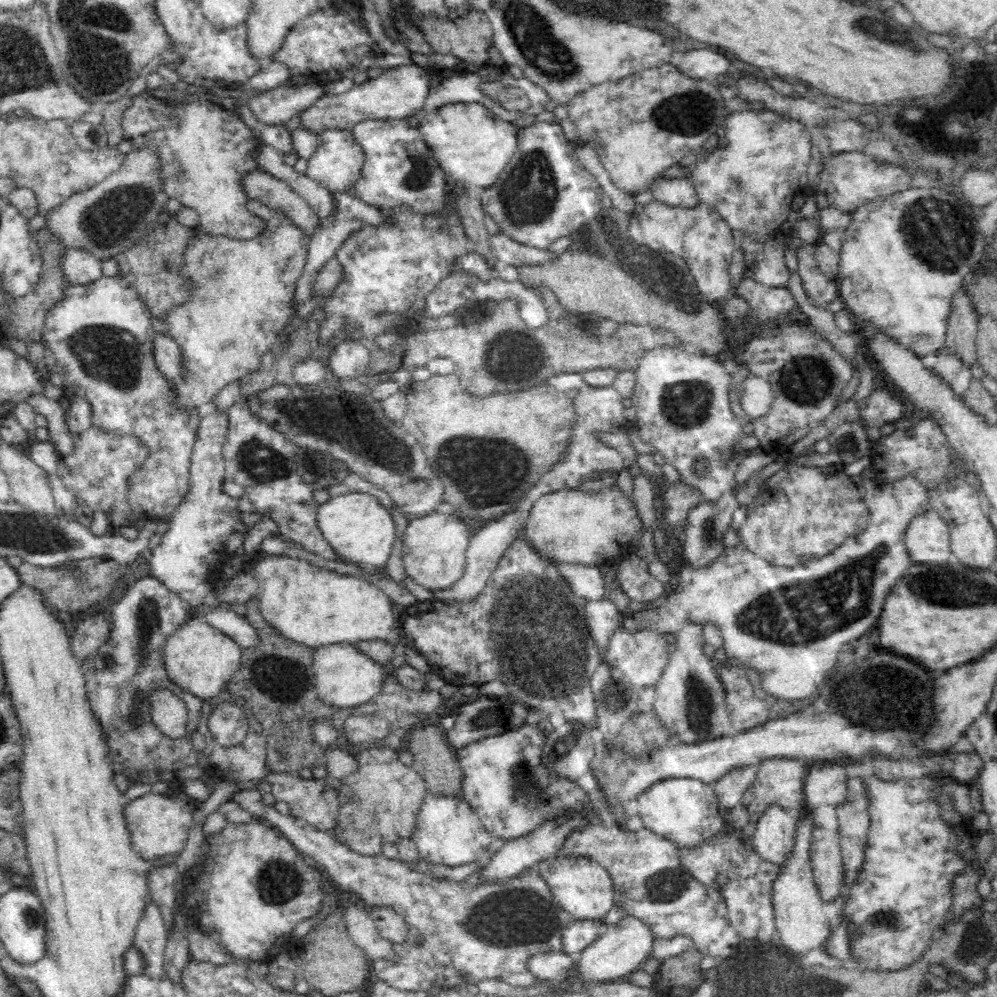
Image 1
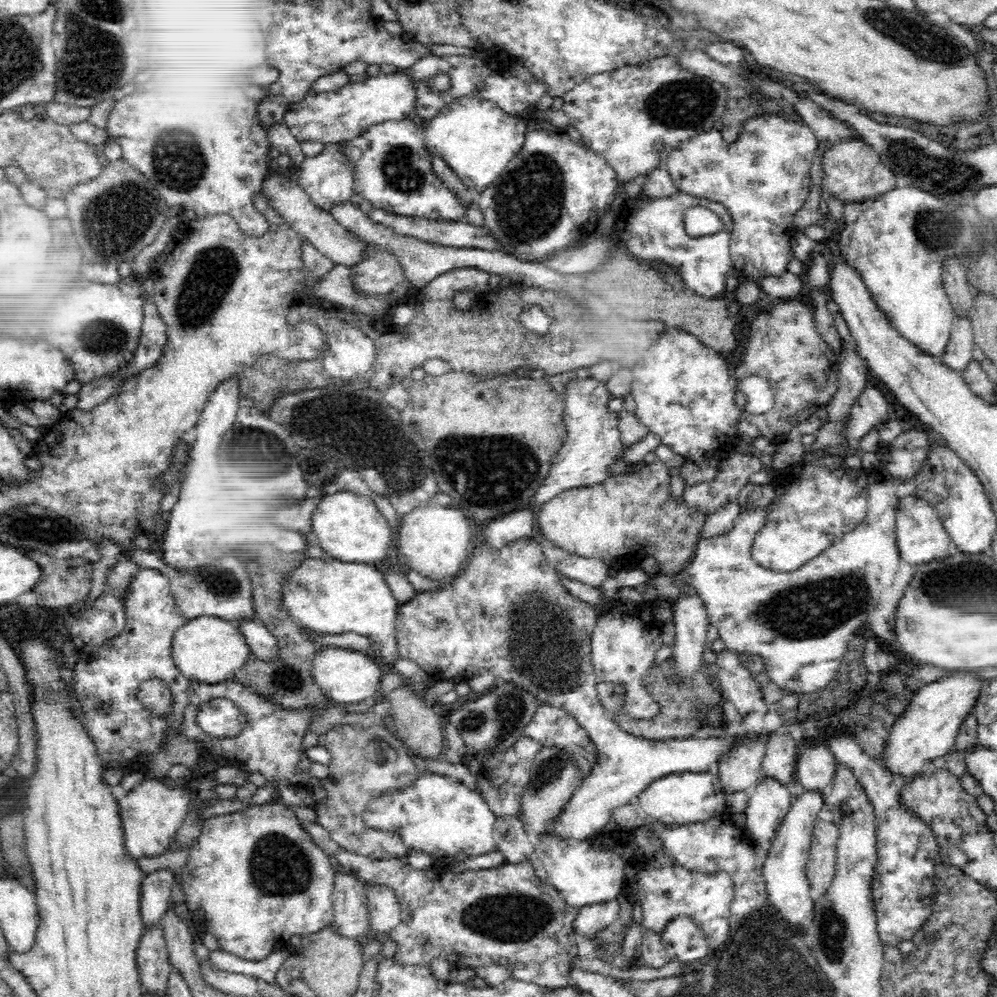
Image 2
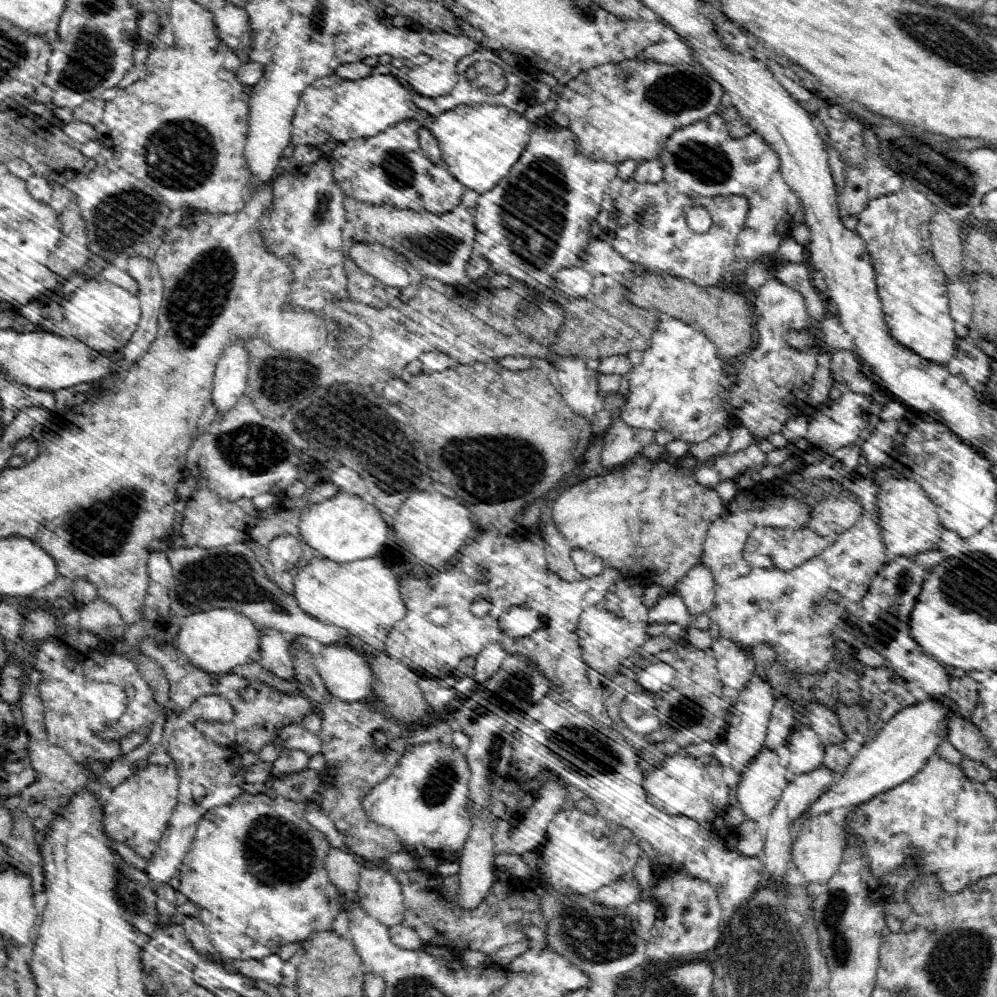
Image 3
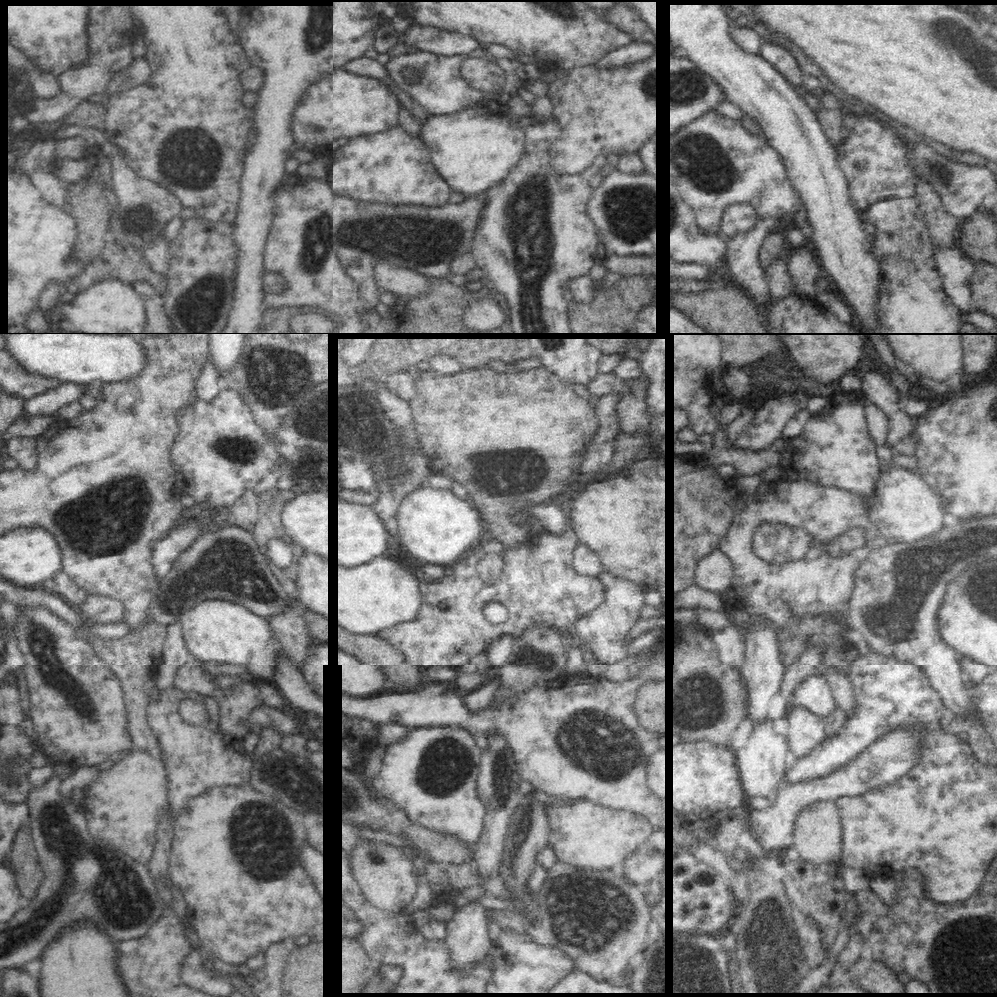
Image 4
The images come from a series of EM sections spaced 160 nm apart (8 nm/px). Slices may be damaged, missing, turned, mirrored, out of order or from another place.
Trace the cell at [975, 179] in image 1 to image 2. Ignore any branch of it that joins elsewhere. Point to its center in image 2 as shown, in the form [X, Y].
[996, 201]

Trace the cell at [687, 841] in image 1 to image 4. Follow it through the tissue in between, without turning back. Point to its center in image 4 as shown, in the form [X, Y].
[693, 776]

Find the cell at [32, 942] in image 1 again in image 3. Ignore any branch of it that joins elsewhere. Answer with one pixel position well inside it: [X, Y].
[5, 898]

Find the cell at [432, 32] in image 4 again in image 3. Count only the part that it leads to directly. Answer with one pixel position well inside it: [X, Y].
[318, 13]

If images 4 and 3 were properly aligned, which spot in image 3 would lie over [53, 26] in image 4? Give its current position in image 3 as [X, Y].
[46, 21]

